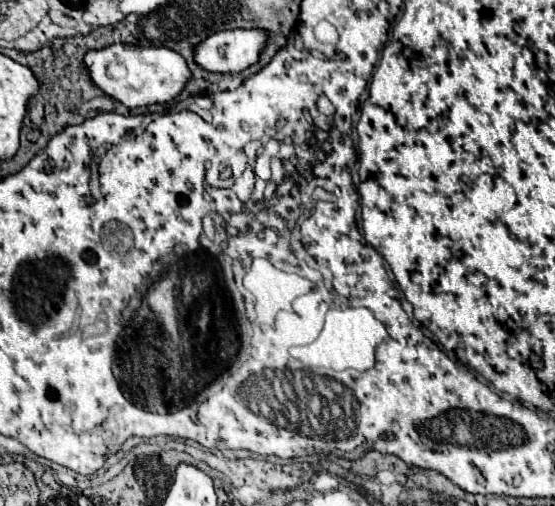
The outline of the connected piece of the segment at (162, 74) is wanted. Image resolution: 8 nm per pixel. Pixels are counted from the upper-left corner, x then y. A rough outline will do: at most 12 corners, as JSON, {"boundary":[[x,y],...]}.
{"boundary":[[169,48],[89,50],[91,82],[127,108],[173,100],[191,78]]}

